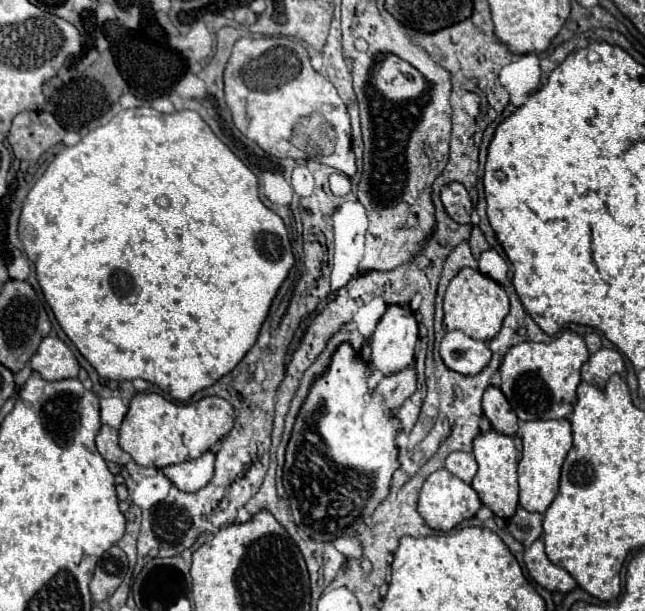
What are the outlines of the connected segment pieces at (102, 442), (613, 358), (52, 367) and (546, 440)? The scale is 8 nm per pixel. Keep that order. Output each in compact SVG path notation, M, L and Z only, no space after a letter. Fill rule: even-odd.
M101 427L99 435L97 435L97 449L101 453L101 457L105 461L113 461L113 463L119 463L119 465L125 465L131 457L129 453L125 453L121 447L119 447L119 441L117 441L117 429L113 427Z
M601 347L597 353L593 353L581 367L581 377L583 381L595 385L595 387L603 387L607 383L607 379L613 373L623 375L625 371L625 363L623 363L623 355L615 349L607 349Z
M45 337L35 355L31 357L31 367L37 371L45 381L59 381L77 377L79 363L73 351L57 337Z
M567 419L555 421L527 421L521 431L523 439L523 457L517 467L519 475L519 505L527 511L545 513L559 491L559 473L561 465L571 449L571 423Z

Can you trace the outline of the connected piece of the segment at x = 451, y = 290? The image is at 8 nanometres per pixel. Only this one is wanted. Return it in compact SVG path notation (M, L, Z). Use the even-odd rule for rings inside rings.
M461 269L451 279L451 283L445 291L443 311L445 311L445 317L443 317L445 331L459 329L473 339L489 341L499 333L501 323L503 323L505 315L509 313L509 297L499 283L493 283L493 279L489 279L487 275L481 275L481 271Z

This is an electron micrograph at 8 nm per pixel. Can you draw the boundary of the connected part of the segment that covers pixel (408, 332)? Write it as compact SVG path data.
M387 307L371 341L369 365L383 375L393 375L413 363L417 319L409 307Z

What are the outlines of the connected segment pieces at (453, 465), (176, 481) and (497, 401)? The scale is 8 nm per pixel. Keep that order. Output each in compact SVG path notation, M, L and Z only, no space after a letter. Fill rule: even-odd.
M455 451L445 459L445 469L453 475L457 475L461 481L471 483L471 479L477 473L477 461L471 453L463 453L463 451Z
M207 451L205 455L201 455L195 461L169 465L163 469L163 473L173 481L173 485L177 489L195 493L211 481L211 477L215 473L215 453Z
M489 385L483 393L483 413L491 421L491 427L501 431L503 435L513 435L517 431L517 415L509 407L503 391L499 387Z

